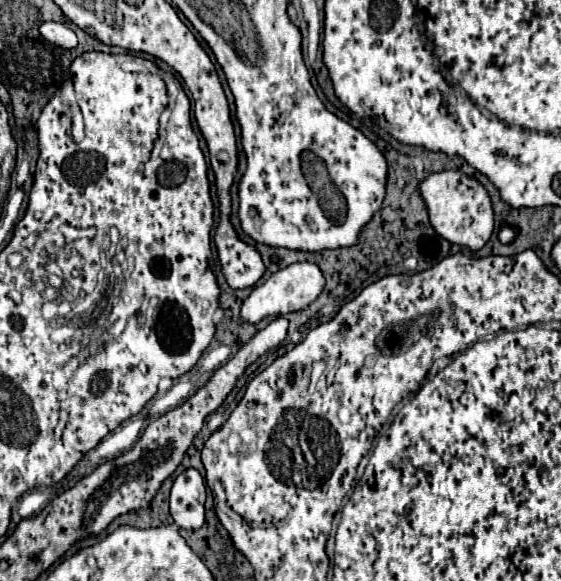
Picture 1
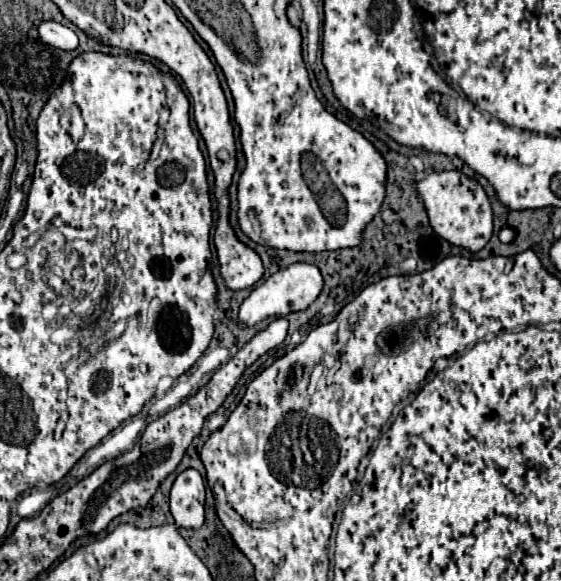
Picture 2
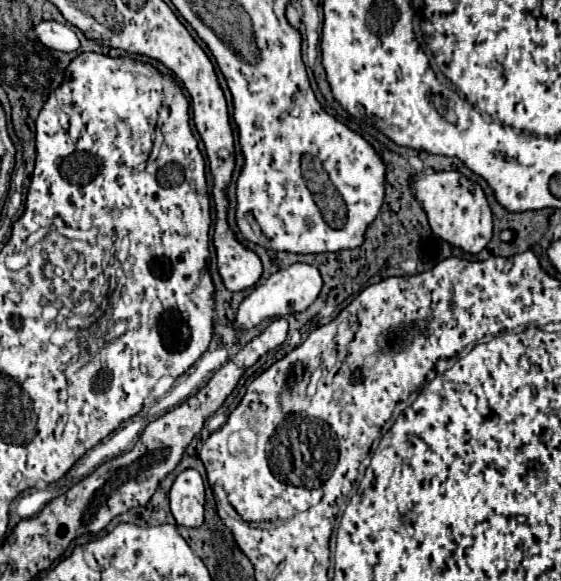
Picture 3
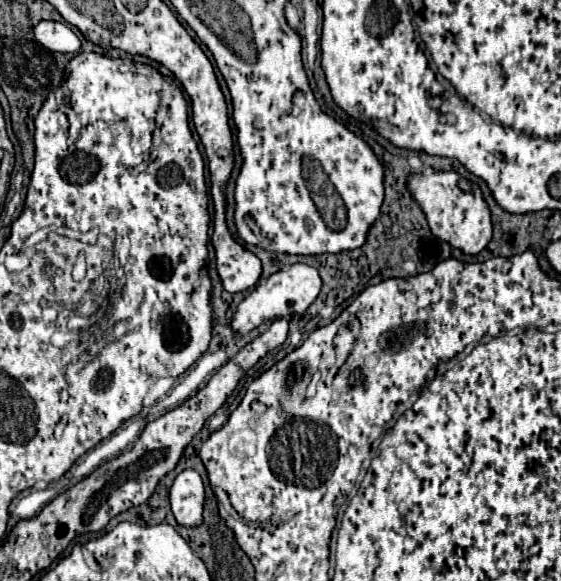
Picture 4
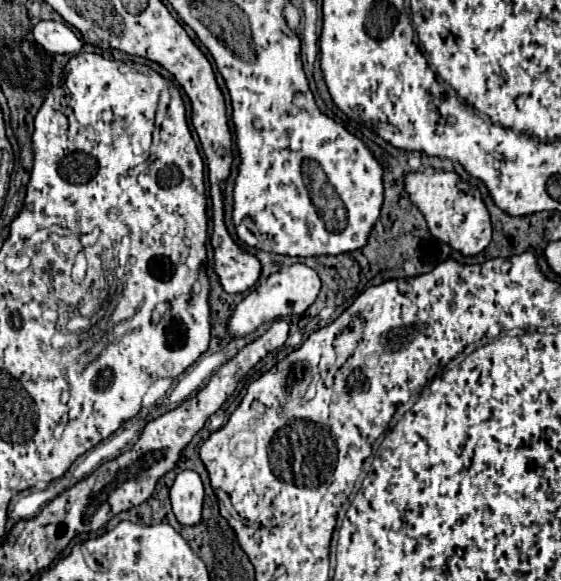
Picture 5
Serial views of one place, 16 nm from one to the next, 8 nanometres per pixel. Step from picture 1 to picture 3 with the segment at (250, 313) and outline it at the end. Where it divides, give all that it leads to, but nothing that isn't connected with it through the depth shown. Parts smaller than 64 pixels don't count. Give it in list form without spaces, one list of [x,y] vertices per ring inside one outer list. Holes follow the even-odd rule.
[[[292,264],[284,270],[278,270],[264,284],[256,286],[250,292],[250,296],[240,304],[238,314],[236,314],[236,326],[242,330],[248,330],[266,318],[284,318],[288,314],[302,312],[318,298],[322,284],[324,284],[324,280],[322,280],[318,268],[312,264]]]

